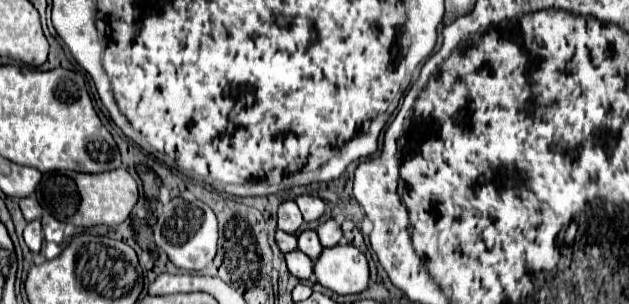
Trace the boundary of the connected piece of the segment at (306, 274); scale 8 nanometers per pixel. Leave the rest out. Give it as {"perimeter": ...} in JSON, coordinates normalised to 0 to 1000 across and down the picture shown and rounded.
{"perimeter":[[[467,822],[461,836],[455,836],[455,862],[458,862],[458,888],[477,914],[477,921],[490,921],[499,908],[499,862],[493,849],[486,849],[483,829]]]}

